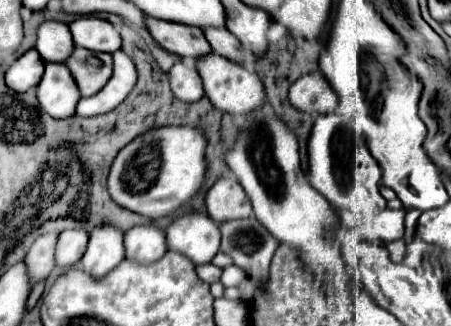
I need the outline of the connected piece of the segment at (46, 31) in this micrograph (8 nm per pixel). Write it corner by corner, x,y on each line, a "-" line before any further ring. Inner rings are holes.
46,21
38,29
38,41
34,47
44,63
64,63
74,51
70,29
64,23

